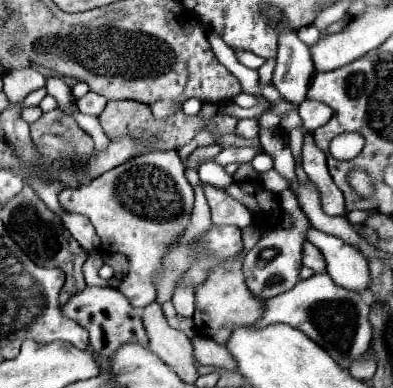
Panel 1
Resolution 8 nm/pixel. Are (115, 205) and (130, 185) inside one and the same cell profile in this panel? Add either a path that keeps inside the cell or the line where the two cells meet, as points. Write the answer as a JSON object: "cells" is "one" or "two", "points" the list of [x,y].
{"cells":"one","points":[[120,193]]}

